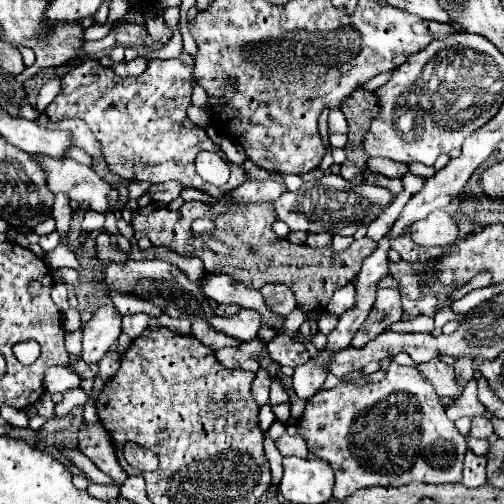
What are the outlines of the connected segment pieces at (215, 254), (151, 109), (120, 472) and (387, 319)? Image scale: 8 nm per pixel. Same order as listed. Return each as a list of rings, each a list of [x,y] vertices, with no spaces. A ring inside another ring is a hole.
[[[191,200],[191,202],[185,202],[179,212],[171,212],[165,208],[165,210],[153,212],[151,216],[139,216],[135,218],[137,238],[141,238],[141,232],[143,232],[145,236],[149,236],[153,246],[169,246],[179,254],[197,256],[203,260],[203,266],[207,272],[229,274],[233,276],[233,280],[245,284],[247,288],[259,290],[263,284],[269,284],[269,282],[287,284],[297,298],[299,310],[307,316],[313,312],[325,310],[333,292],[357,276],[355,274],[357,268],[353,270],[347,268],[345,272],[339,272],[341,270],[339,266],[337,266],[337,272],[327,274],[325,254],[319,252],[319,262],[315,262],[313,252],[309,252],[307,244],[291,244],[289,240],[277,238],[277,234],[271,228],[271,224],[275,222],[271,202],[257,202],[257,204],[229,202],[227,208],[229,208],[227,214],[213,216],[205,204]],[[203,216],[209,216],[215,220],[217,224],[215,232],[199,234],[199,236],[191,234],[191,222]]]
[[[183,52],[179,58],[173,60],[151,60],[147,64],[147,70],[137,78],[121,78],[113,74],[111,68],[101,66],[97,60],[85,60],[61,78],[61,92],[47,106],[47,116],[49,120],[63,120],[63,118],[85,120],[93,130],[95,138],[99,140],[107,164],[111,166],[113,172],[117,172],[125,180],[147,180],[153,184],[177,180],[185,188],[195,188],[213,196],[215,186],[201,180],[199,174],[195,172],[195,156],[201,150],[221,152],[221,148],[213,144],[207,132],[203,128],[197,128],[187,116],[193,92],[191,70],[193,70],[193,58],[187,52]]]
[[[101,422],[85,424],[85,428],[79,430],[79,450],[105,474],[111,476],[113,484],[123,484],[127,478],[127,472],[119,466],[113,442],[109,440],[109,434],[105,428],[101,428]]]
[[[385,288],[377,292],[377,300],[373,304],[373,312],[369,312],[369,320],[361,326],[361,332],[353,338],[353,346],[361,348],[377,334],[389,328],[389,324],[401,320],[401,300],[395,288]]]

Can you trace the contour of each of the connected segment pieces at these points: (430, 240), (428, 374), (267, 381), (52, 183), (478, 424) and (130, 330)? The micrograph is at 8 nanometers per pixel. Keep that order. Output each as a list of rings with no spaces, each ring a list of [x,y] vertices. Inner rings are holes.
[[[429,214],[411,228],[411,238],[419,246],[447,246],[457,240],[457,224],[449,214]]]
[[[439,358],[427,364],[417,364],[417,370],[421,372],[421,376],[425,376],[425,380],[433,384],[437,396],[459,396],[461,394],[455,384],[453,368],[443,364]]]
[[[259,370],[253,382],[253,398],[259,406],[265,406],[269,402],[269,386],[271,386],[271,376],[267,370]]]
[[[33,156],[43,172],[47,172],[47,186],[53,194],[65,194],[71,202],[85,200],[91,210],[107,212],[109,204],[105,194],[111,190],[89,166],[77,164],[75,160],[49,160],[49,156]]]
[[[475,416],[473,424],[471,424],[471,438],[479,438],[479,440],[489,440],[489,436],[493,436],[493,424],[489,418],[485,416]]]
[[[133,314],[133,316],[123,316],[123,332],[129,334],[129,338],[137,338],[147,326],[149,326],[149,316],[147,314]]]

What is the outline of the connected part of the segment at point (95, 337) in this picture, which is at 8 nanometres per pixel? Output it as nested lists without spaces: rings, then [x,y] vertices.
[[[113,304],[101,306],[93,318],[83,326],[83,360],[95,364],[119,338],[121,314]]]

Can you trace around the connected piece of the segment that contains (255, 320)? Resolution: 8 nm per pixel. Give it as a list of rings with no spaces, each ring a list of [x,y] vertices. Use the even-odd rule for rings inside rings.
[[[241,310],[237,316],[233,318],[221,318],[215,316],[213,320],[209,320],[209,324],[221,332],[225,332],[227,336],[233,336],[241,342],[251,342],[253,338],[257,338],[259,328],[261,328],[261,316],[257,316],[257,312],[253,310]]]

